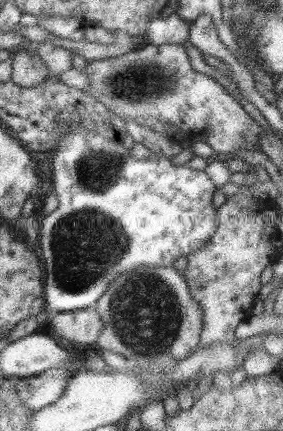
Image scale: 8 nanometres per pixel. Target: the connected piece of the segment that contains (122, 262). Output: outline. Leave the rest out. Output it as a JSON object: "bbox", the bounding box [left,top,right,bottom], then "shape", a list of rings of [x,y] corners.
{"bbox":[38,124,217,315],"shape":[[[67,124],[62,129],[63,134],[57,140],[57,148],[52,159],[52,186],[51,192],[57,196],[57,208],[51,213],[40,219],[38,228],[38,246],[40,256],[42,256],[43,270],[43,298],[44,310],[49,315],[58,314],[60,312],[78,311],[88,309],[96,304],[96,300],[102,296],[102,292],[106,285],[120,272],[130,270],[130,268],[142,268],[144,265],[152,265],[153,267],[168,267],[171,266],[175,258],[178,256],[187,256],[196,252],[198,248],[206,246],[206,240],[212,238],[214,232],[216,210],[212,205],[212,196],[217,188],[212,185],[212,182],[206,177],[203,170],[194,170],[188,167],[188,164],[182,166],[172,166],[170,158],[167,159],[161,154],[149,153],[144,159],[136,159],[130,155],[130,149],[124,149],[120,142],[106,140],[95,132],[87,132],[86,128],[79,124]]]}

